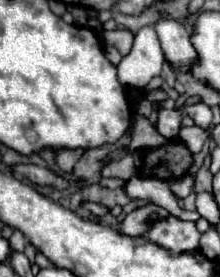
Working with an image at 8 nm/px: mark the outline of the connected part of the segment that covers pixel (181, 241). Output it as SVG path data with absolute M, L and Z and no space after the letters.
M169 216L167 220L157 220L151 226L151 232L147 232L147 238L151 242L179 254L179 252L197 250L201 234L197 232L193 222L183 222L175 216Z

